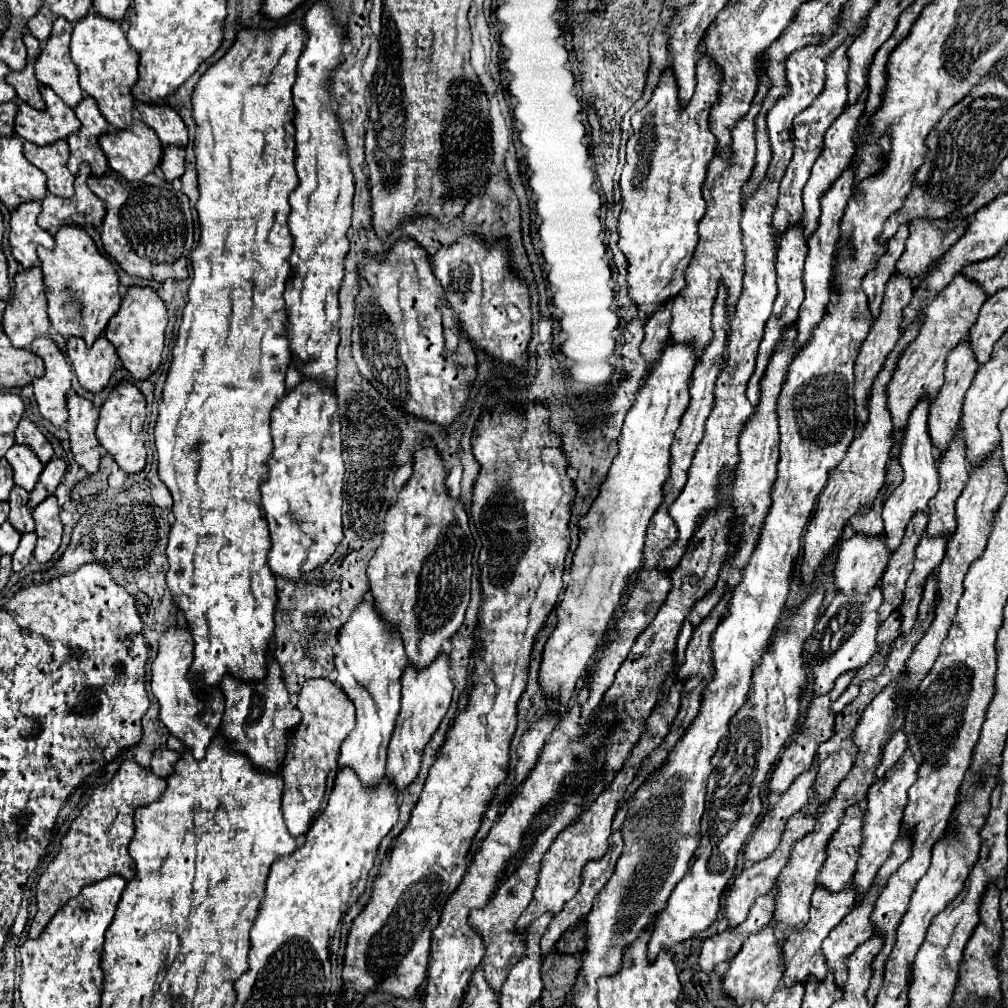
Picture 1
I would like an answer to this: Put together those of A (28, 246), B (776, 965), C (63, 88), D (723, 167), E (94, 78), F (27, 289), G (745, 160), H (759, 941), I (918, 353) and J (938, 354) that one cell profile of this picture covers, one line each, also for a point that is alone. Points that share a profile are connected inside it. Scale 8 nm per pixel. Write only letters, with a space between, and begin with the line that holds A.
A
B H
C
D G
E
F
I J

